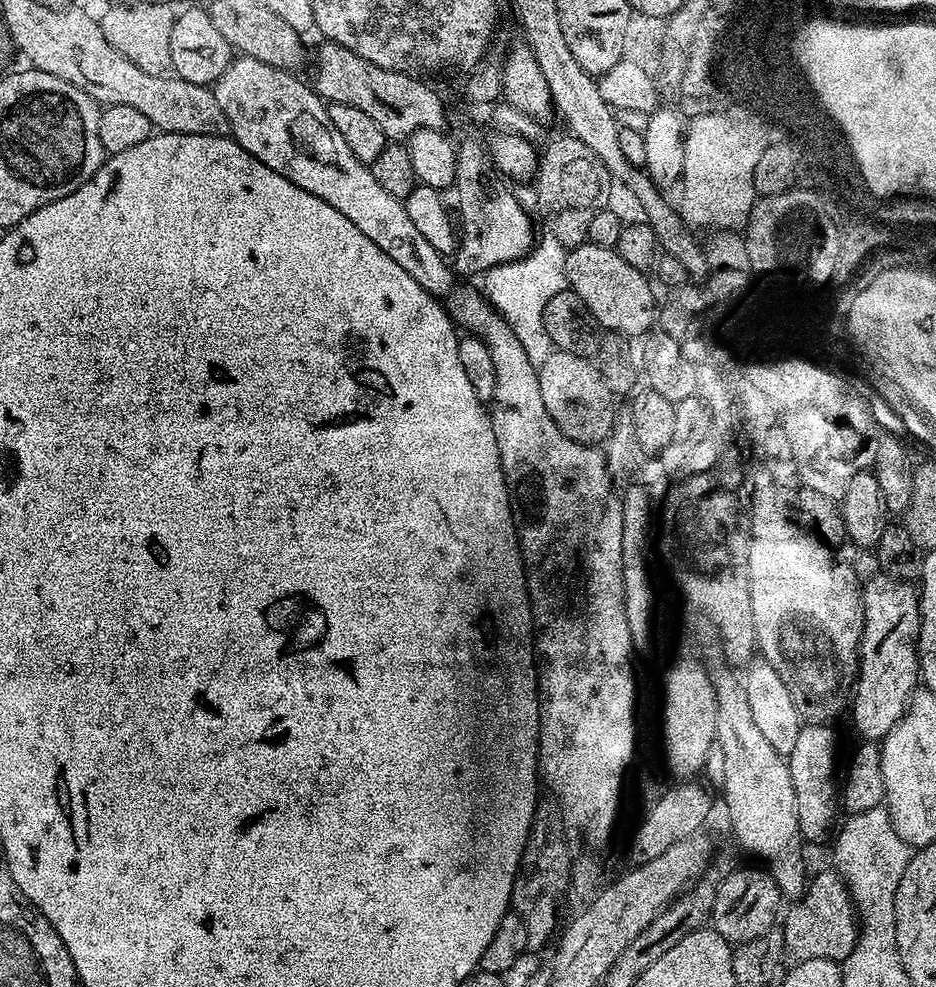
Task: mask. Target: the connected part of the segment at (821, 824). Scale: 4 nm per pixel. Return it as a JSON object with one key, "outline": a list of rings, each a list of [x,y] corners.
{"outline":[[[805,723],[801,727],[798,738],[794,741],[794,750],[790,750],[786,759],[790,770],[790,778],[794,782],[794,806],[798,814],[800,835],[805,841],[820,840],[828,831],[831,833],[837,823],[838,776],[835,776],[835,730],[828,724]]]}

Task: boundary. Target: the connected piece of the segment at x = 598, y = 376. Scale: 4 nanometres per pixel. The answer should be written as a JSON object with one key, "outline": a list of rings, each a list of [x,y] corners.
{"outline":[[[553,351],[544,364],[539,365],[538,386],[540,397],[558,430],[574,442],[600,446],[612,435],[617,409],[612,408],[614,393],[606,386],[599,367],[587,356],[575,356],[569,352]]]}

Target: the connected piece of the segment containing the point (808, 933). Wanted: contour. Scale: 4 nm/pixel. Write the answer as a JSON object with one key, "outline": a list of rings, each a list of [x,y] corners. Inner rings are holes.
{"outline":[[[834,870],[820,872],[807,881],[804,895],[795,901],[792,909],[782,916],[784,951],[792,962],[810,958],[826,958],[842,962],[854,950],[858,921],[856,909],[852,906],[852,895]],[[788,912],[788,913],[787,913]],[[784,920],[784,924],[783,924]]]}

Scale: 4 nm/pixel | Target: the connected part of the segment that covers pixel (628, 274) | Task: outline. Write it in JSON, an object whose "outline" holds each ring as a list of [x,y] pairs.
{"outline":[[[585,242],[571,249],[566,258],[566,278],[568,288],[582,298],[601,329],[637,338],[640,335],[643,337],[657,323],[658,296],[656,300],[648,285],[649,277],[630,266],[630,262],[622,262],[615,248],[603,248]]]}

